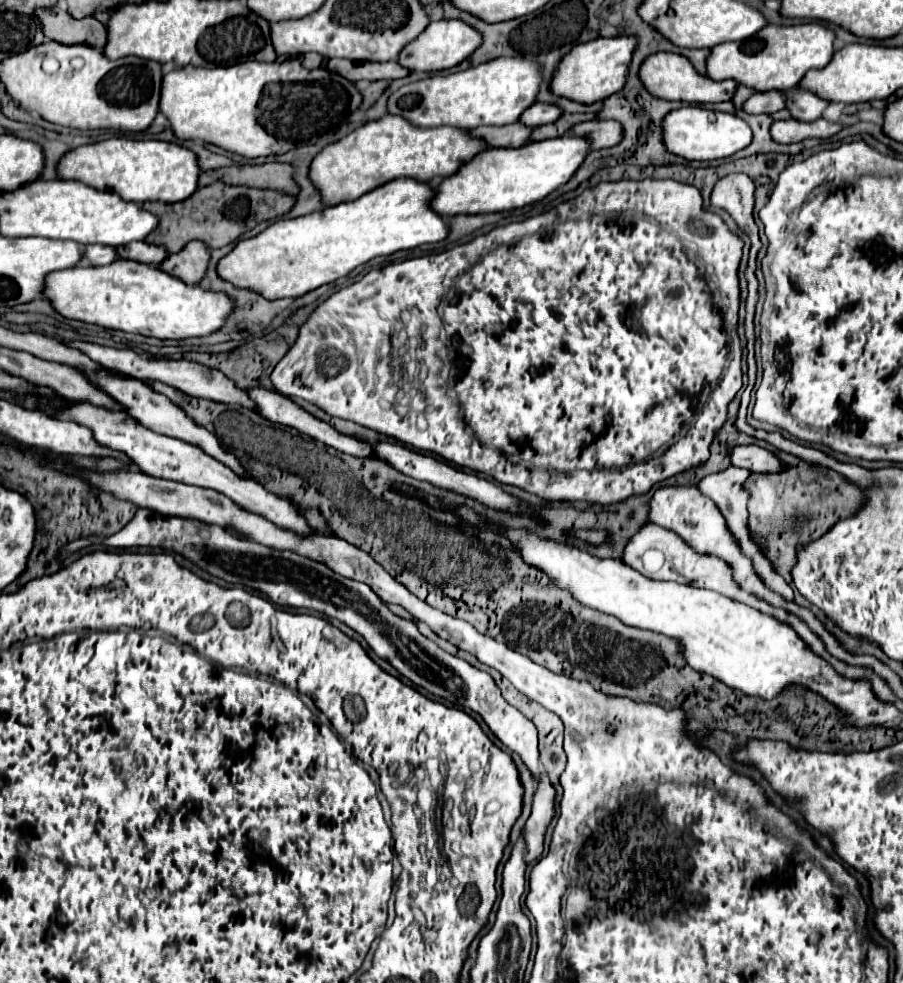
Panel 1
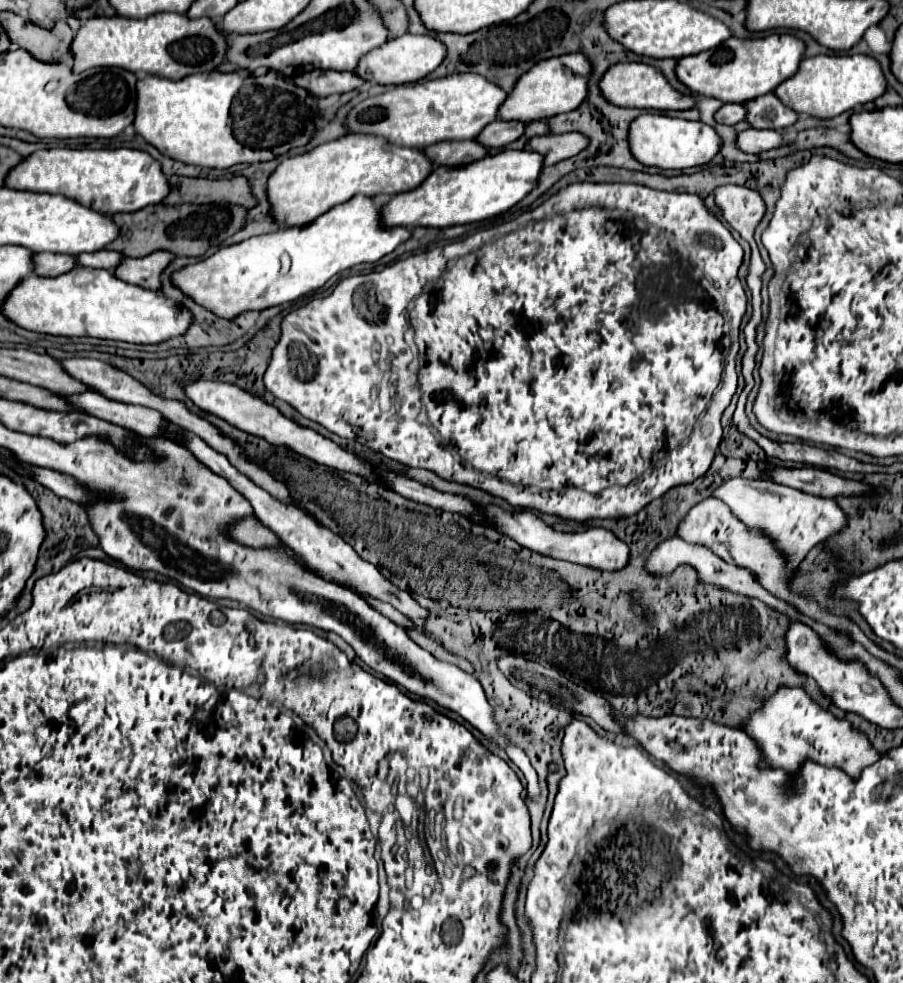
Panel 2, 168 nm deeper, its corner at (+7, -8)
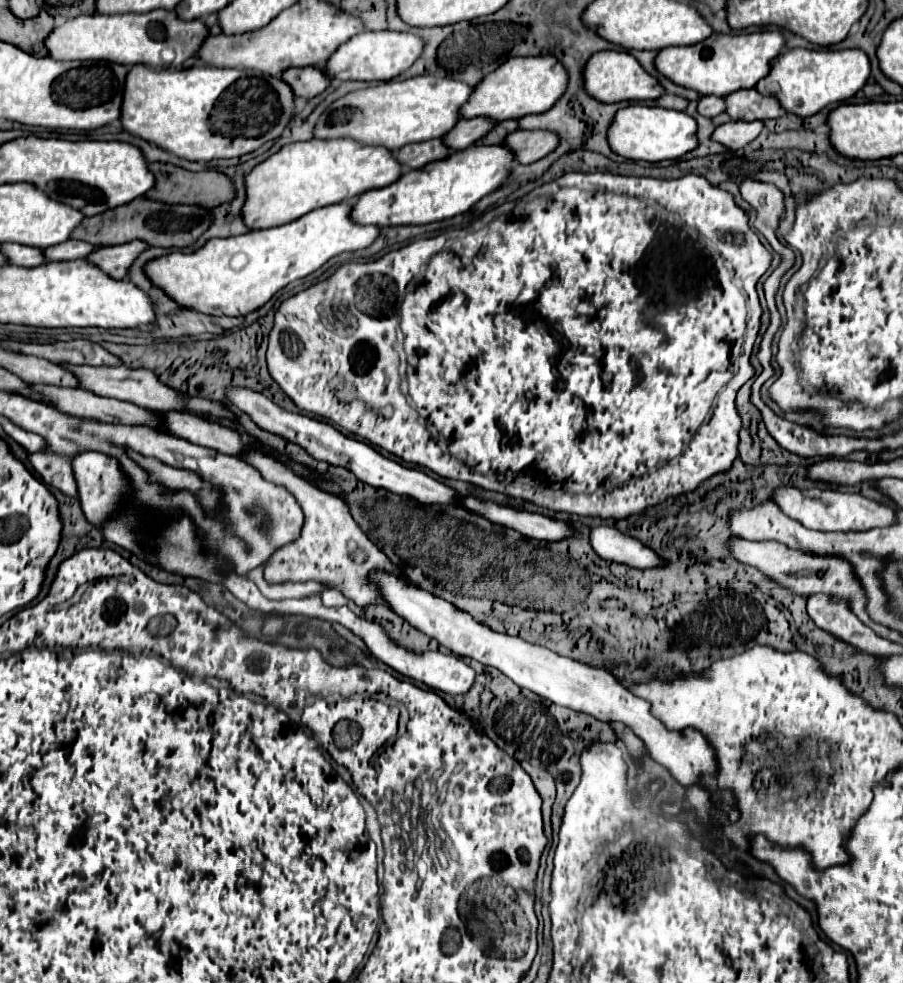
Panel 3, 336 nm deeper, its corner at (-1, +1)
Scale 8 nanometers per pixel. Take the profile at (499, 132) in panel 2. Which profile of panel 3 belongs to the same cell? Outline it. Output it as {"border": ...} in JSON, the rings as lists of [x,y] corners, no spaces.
{"border":[[[461,118],[461,122],[457,122],[457,126],[453,126],[453,130],[449,130],[447,136],[443,136],[443,142],[453,152],[465,150],[475,140],[485,136],[493,126],[495,126],[495,122],[489,120],[489,118],[471,118],[471,120]]]}

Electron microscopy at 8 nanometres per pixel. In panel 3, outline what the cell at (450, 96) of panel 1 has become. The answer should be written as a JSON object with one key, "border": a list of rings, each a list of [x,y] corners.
{"border":[[[415,76],[401,82],[387,80],[335,100],[317,120],[313,138],[353,138],[363,146],[385,146],[387,150],[399,150],[405,144],[441,138],[459,120],[459,106],[467,102],[471,90],[469,84],[453,78]]]}

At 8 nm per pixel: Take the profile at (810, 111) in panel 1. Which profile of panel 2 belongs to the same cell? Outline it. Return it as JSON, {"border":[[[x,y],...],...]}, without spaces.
{"border":[[[775,93],[763,95],[761,99],[751,99],[745,103],[747,109],[747,121],[755,129],[785,129],[797,123],[797,111],[789,109],[781,103],[781,99],[775,97]]]}

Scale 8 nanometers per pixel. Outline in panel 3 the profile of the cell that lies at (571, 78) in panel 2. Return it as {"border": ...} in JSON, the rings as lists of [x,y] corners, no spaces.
{"border":[[[555,56],[535,58],[509,58],[489,78],[483,78],[473,86],[473,98],[461,106],[461,118],[493,118],[493,120],[517,120],[527,114],[541,114],[549,110],[565,92],[567,72]]]}

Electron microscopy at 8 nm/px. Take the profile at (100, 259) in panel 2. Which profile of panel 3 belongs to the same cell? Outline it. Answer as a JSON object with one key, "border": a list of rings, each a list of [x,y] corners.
{"border":[[[69,240],[61,242],[61,246],[49,246],[45,248],[45,260],[77,260],[77,258],[87,258],[89,252],[93,252],[95,246],[81,242],[81,240]]]}

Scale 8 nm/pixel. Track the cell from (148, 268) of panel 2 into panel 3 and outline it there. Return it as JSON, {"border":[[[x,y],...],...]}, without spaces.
{"border":[[[139,240],[117,244],[117,246],[103,246],[103,248],[93,250],[93,254],[89,254],[87,262],[93,262],[93,266],[101,268],[113,280],[123,280],[131,262],[137,258],[137,254],[141,254],[147,248],[149,246]]]}

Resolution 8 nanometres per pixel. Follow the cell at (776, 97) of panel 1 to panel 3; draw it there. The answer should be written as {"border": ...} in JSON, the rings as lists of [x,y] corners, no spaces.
{"border":[[[701,96],[699,102],[697,102],[697,112],[699,112],[701,116],[707,116],[707,118],[717,116],[717,114],[721,114],[723,110],[725,110],[725,102],[723,102],[723,98],[719,98],[719,96]]]}

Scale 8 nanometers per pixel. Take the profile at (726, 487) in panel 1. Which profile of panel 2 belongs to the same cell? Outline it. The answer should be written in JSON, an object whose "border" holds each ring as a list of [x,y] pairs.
{"border":[[[733,477],[719,485],[713,491],[713,497],[727,503],[727,507],[741,519],[743,523],[749,523],[749,527],[761,527],[769,539],[777,539],[777,547],[789,555],[789,567],[795,569],[807,551],[811,551],[817,543],[825,541],[827,537],[835,535],[845,525],[845,513],[839,509],[835,499],[825,497],[813,497],[809,493],[775,485],[771,481],[763,479],[745,479],[745,477]]]}

